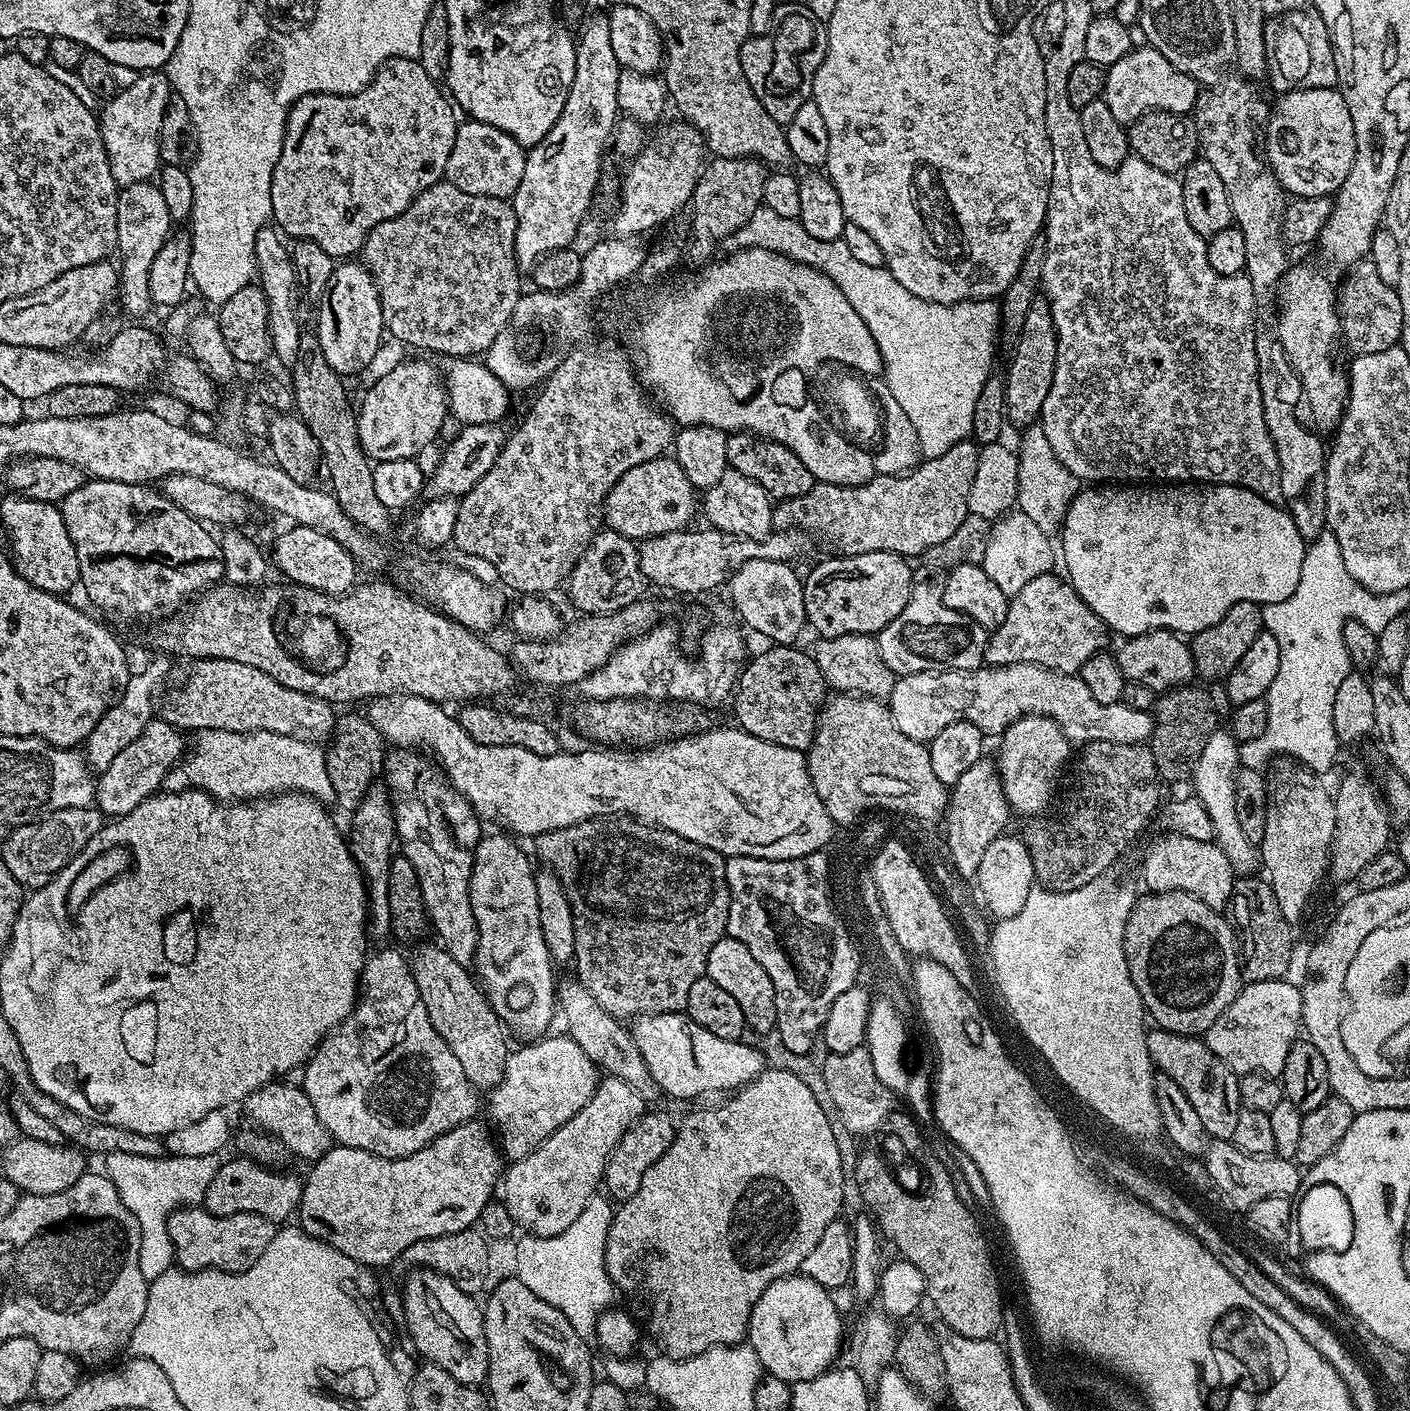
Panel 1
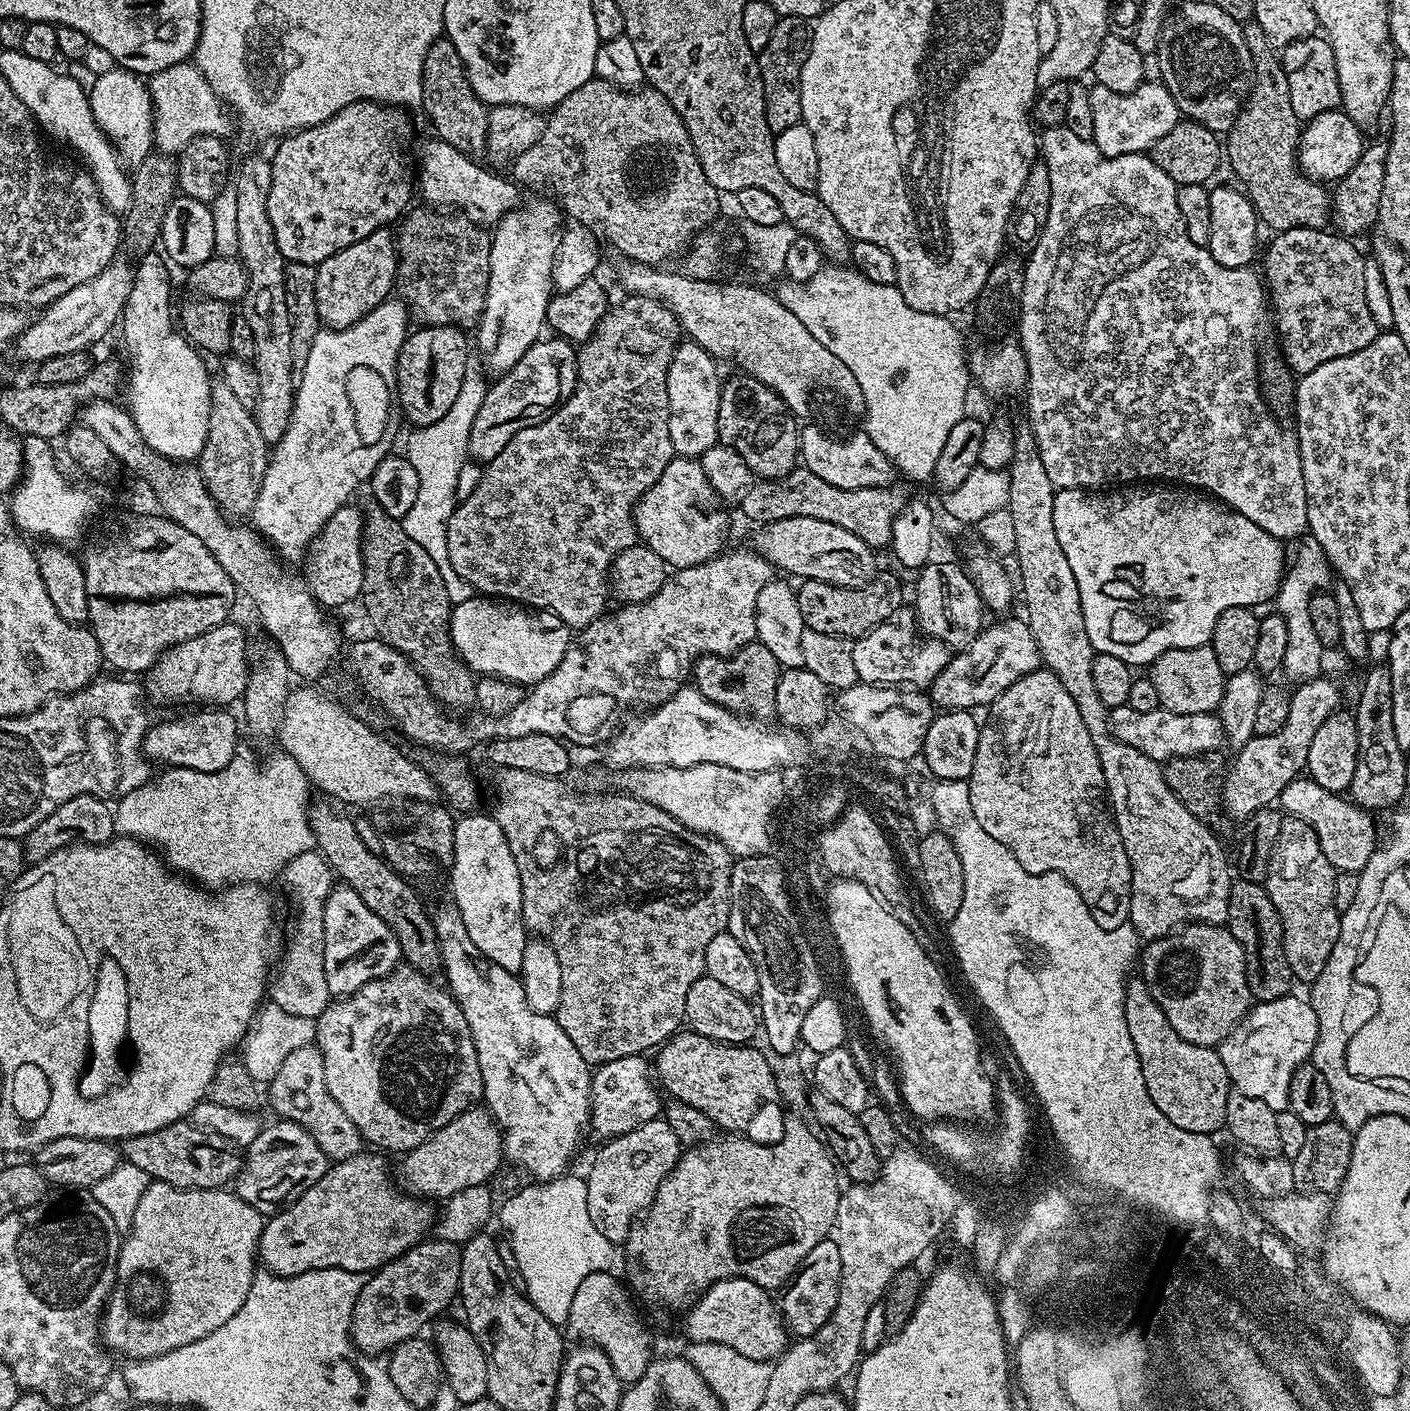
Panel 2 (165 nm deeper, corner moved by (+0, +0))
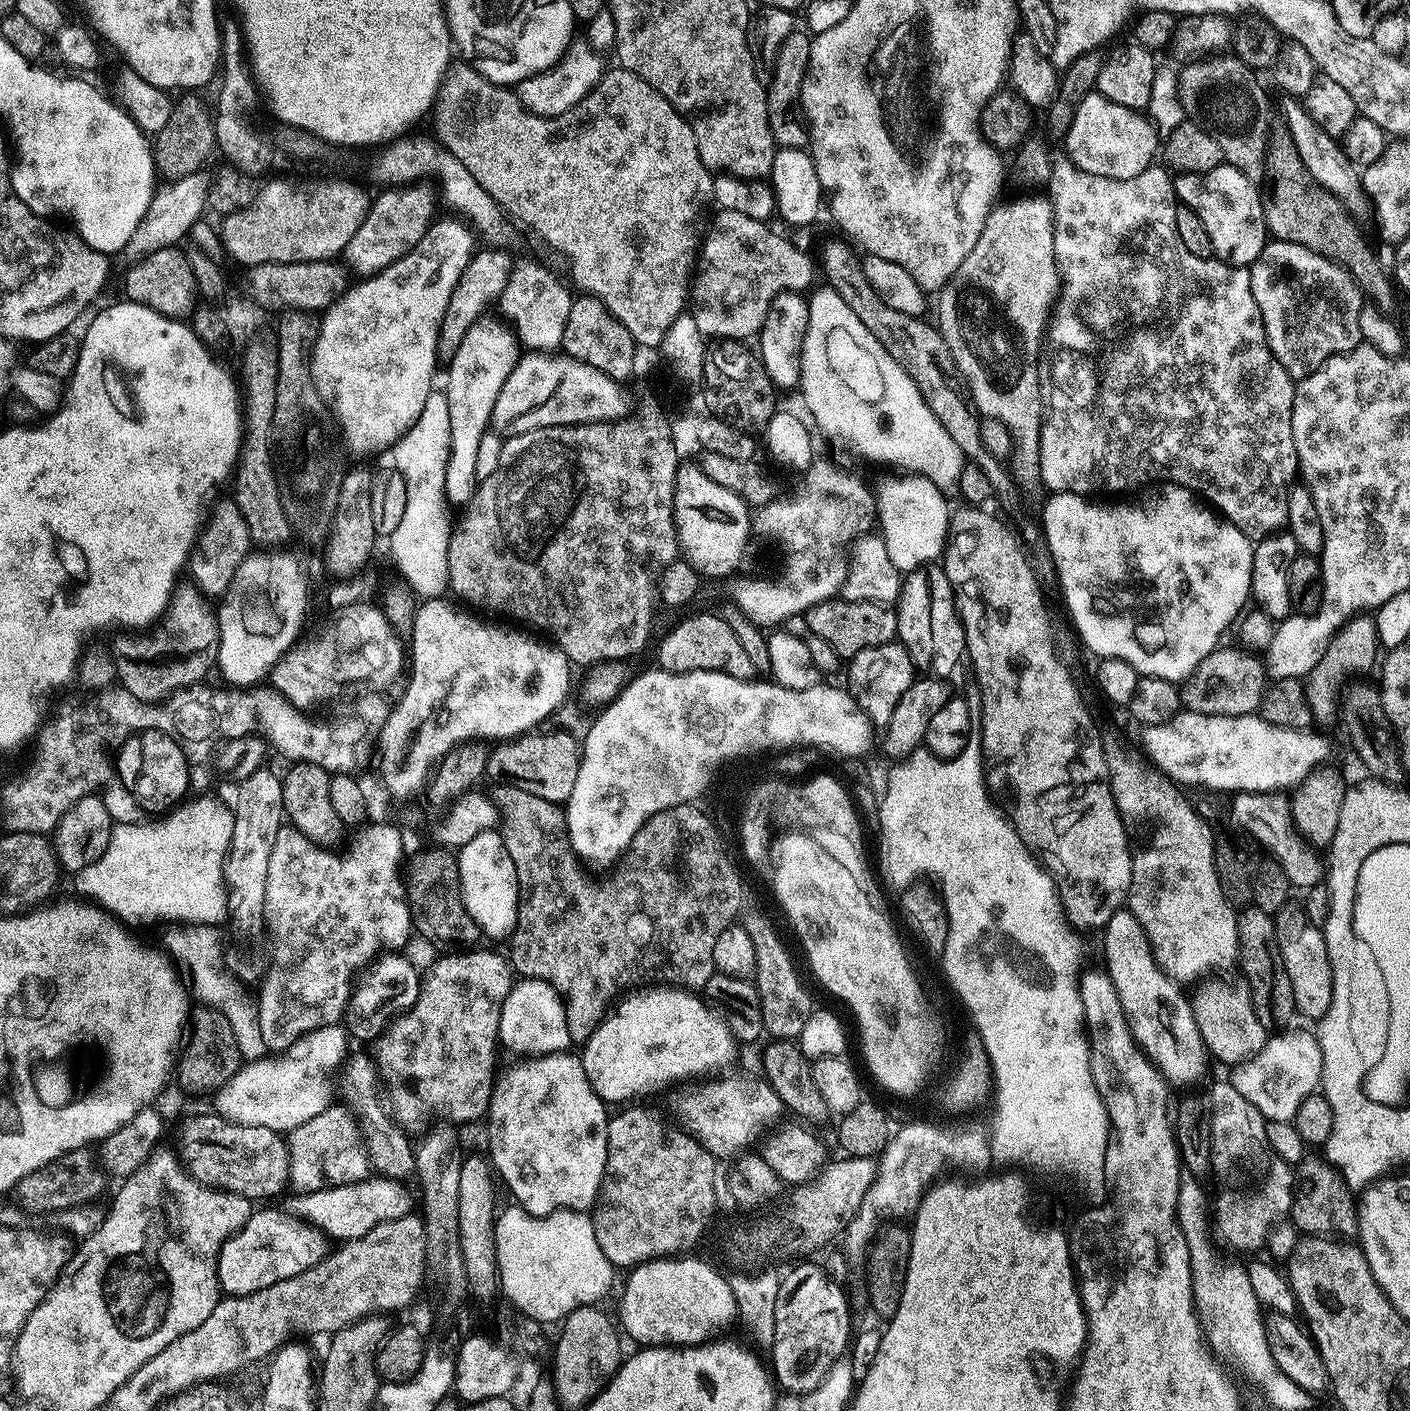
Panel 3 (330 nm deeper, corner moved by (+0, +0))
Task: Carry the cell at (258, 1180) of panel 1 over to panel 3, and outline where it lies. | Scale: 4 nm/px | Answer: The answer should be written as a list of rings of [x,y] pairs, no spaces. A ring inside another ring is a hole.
[[[333,1102],[308,1122],[302,1123],[294,1129],[286,1140],[288,1158],[292,1162],[290,1173],[290,1188],[293,1193],[303,1194],[317,1192],[323,1188],[337,1188],[353,1184],[359,1180],[366,1180],[370,1175],[368,1149],[360,1134],[360,1125],[355,1116],[343,1103]]]

